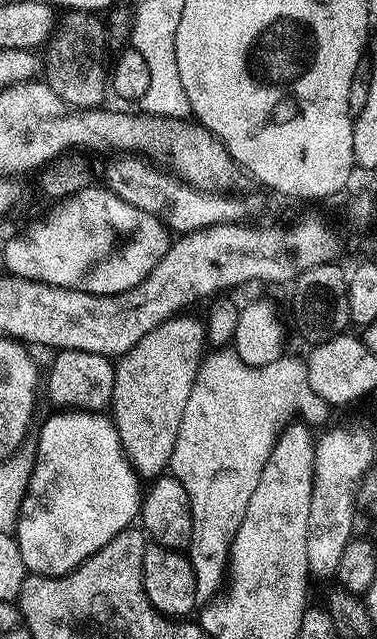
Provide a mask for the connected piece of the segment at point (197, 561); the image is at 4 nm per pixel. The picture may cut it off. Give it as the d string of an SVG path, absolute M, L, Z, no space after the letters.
M235 350L213 351L216 351L213 355L212 352L205 354L190 389L190 401L186 401L186 413L182 413L182 425L178 429L178 441L174 445L170 464L170 474L182 481L190 497L190 558L196 578L196 597L200 601L211 600L225 580L228 557L238 533L238 525L246 517L246 505L250 505L250 496L254 494L254 489L258 489L258 477L262 477L262 469L272 455L278 437L297 417L317 425L330 412L330 404L318 397L314 389L310 389L308 364L303 358L255 367L240 359Z

